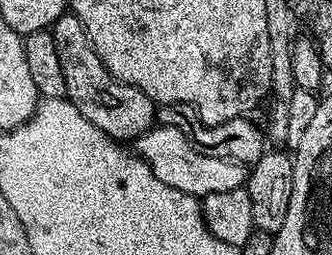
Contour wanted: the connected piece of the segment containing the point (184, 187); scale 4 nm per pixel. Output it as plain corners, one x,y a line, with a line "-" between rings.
152,126
142,136
134,139
133,146
153,176
157,176
157,180
169,188
177,188
177,192
191,194
200,200
213,192
233,192
233,188
244,188
249,173
248,167
242,162
221,156
205,156
205,152
189,144
189,140
185,140
185,136
181,136
181,132
172,126

